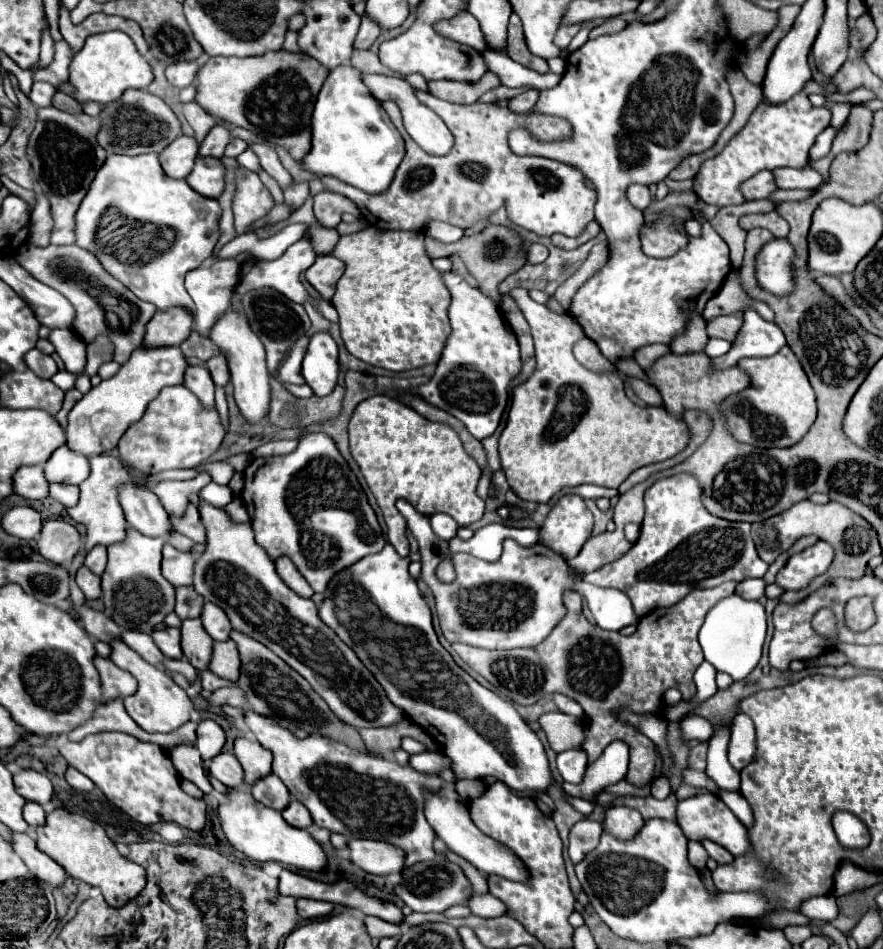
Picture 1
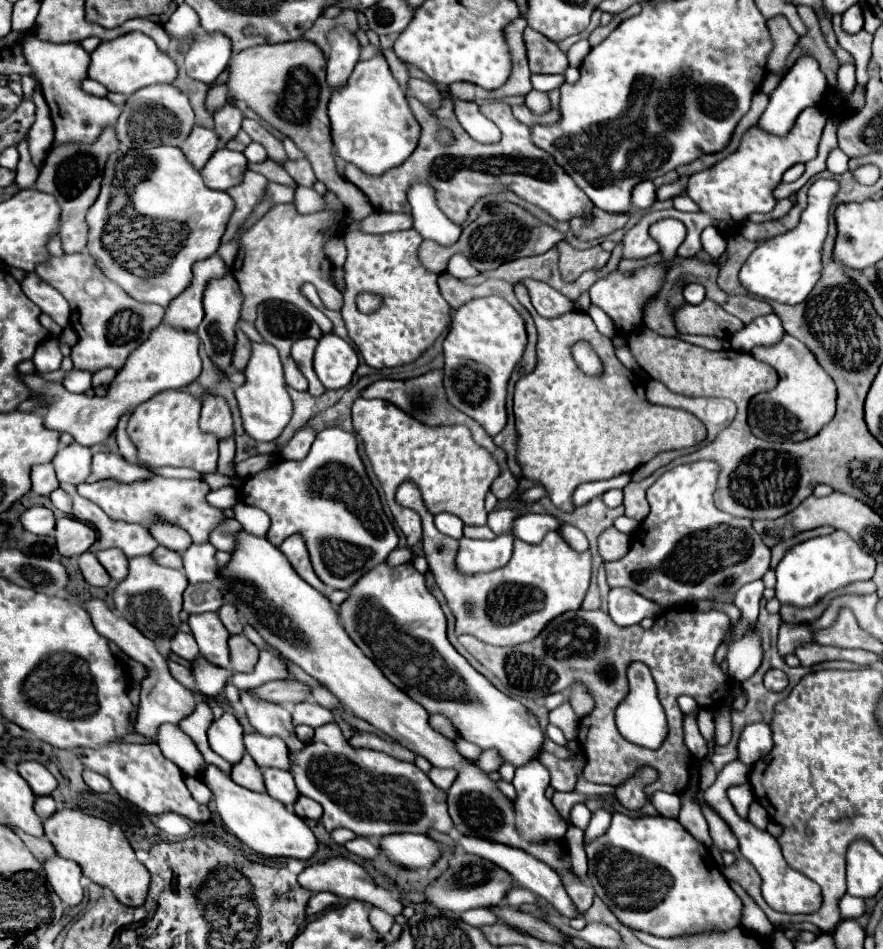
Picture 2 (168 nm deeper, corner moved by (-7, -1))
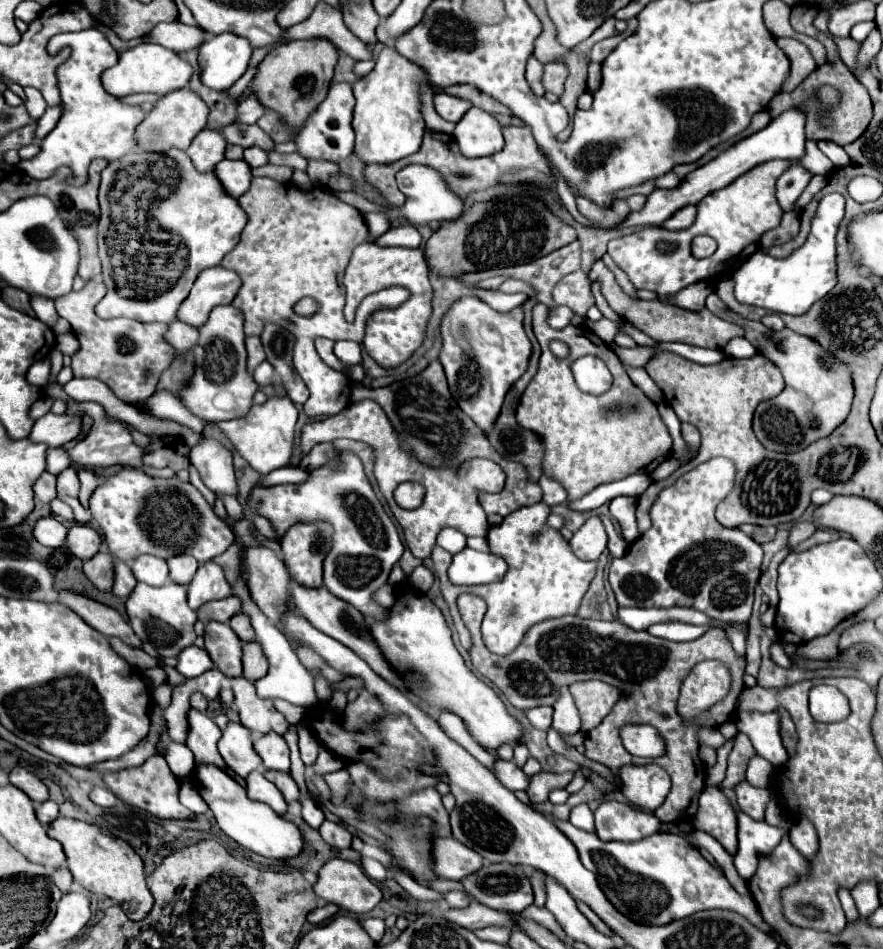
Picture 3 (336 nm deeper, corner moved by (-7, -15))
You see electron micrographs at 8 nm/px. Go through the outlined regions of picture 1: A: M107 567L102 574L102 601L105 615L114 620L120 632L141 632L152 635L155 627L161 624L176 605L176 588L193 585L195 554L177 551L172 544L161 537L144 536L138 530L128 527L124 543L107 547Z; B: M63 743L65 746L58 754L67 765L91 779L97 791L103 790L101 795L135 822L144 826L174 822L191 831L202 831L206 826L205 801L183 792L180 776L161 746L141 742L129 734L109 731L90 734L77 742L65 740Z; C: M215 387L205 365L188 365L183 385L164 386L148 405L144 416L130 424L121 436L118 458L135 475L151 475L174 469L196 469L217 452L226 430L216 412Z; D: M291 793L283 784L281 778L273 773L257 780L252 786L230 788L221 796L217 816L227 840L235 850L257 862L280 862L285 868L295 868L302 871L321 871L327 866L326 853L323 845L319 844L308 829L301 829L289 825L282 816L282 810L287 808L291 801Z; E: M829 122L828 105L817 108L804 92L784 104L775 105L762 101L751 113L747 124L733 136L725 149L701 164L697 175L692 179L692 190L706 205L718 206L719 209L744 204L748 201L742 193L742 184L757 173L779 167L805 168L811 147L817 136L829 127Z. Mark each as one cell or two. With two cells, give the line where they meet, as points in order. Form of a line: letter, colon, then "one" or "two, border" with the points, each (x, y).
A: two, border (166, 542), (161, 548), (161, 573), (175, 588)
B: one
C: two, border (183, 385), (205, 408), (214, 410)
D: two, border (251, 786), (251, 793), (259, 801), (281, 811)
E: one

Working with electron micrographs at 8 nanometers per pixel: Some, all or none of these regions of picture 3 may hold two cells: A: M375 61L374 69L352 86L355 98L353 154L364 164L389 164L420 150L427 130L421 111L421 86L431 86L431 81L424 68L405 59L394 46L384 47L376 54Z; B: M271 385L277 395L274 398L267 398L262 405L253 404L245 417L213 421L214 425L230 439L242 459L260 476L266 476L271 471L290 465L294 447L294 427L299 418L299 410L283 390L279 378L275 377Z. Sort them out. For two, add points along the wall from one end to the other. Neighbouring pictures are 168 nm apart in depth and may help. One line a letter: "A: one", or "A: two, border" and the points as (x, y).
A: one
B: one

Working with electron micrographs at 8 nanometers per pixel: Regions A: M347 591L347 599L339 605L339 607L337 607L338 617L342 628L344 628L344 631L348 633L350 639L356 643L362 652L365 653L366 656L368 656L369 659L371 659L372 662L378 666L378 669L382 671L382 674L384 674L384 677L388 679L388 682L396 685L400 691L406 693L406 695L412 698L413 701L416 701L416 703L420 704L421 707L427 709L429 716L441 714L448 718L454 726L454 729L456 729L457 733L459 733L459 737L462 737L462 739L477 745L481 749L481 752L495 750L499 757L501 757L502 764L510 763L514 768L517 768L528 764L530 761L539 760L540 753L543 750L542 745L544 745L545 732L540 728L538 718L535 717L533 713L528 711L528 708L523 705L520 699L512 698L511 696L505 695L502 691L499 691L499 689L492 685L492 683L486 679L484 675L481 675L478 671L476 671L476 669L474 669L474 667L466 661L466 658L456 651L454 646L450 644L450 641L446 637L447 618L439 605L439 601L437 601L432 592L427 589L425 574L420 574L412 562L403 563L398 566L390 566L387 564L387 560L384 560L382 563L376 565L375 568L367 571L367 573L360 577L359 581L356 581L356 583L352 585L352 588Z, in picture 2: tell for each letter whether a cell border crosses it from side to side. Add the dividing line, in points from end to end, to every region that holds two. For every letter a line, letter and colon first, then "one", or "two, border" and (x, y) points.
A: one

